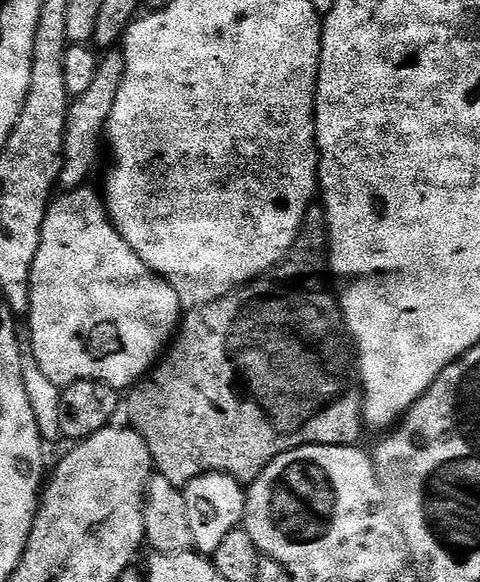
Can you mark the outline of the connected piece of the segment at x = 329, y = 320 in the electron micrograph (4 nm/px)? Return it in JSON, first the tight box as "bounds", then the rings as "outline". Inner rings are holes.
{"bounds":[126,229,366,488],"outline":[[[308,229],[303,231],[298,246],[299,249],[289,254],[280,265],[272,267],[267,274],[253,278],[251,282],[239,288],[233,288],[216,302],[191,307],[181,317],[180,325],[166,353],[157,361],[150,376],[141,378],[131,387],[126,398],[131,429],[139,432],[142,440],[146,440],[146,448],[150,448],[155,473],[166,476],[170,484],[183,488],[190,480],[203,474],[228,474],[241,484],[251,484],[279,454],[285,454],[299,446],[355,446],[361,441],[360,433],[366,430],[364,392],[354,343],[348,333],[348,327],[344,324],[344,314],[340,311],[337,295],[333,291],[331,294],[324,287],[326,246],[323,241],[316,242],[315,232]]]}

